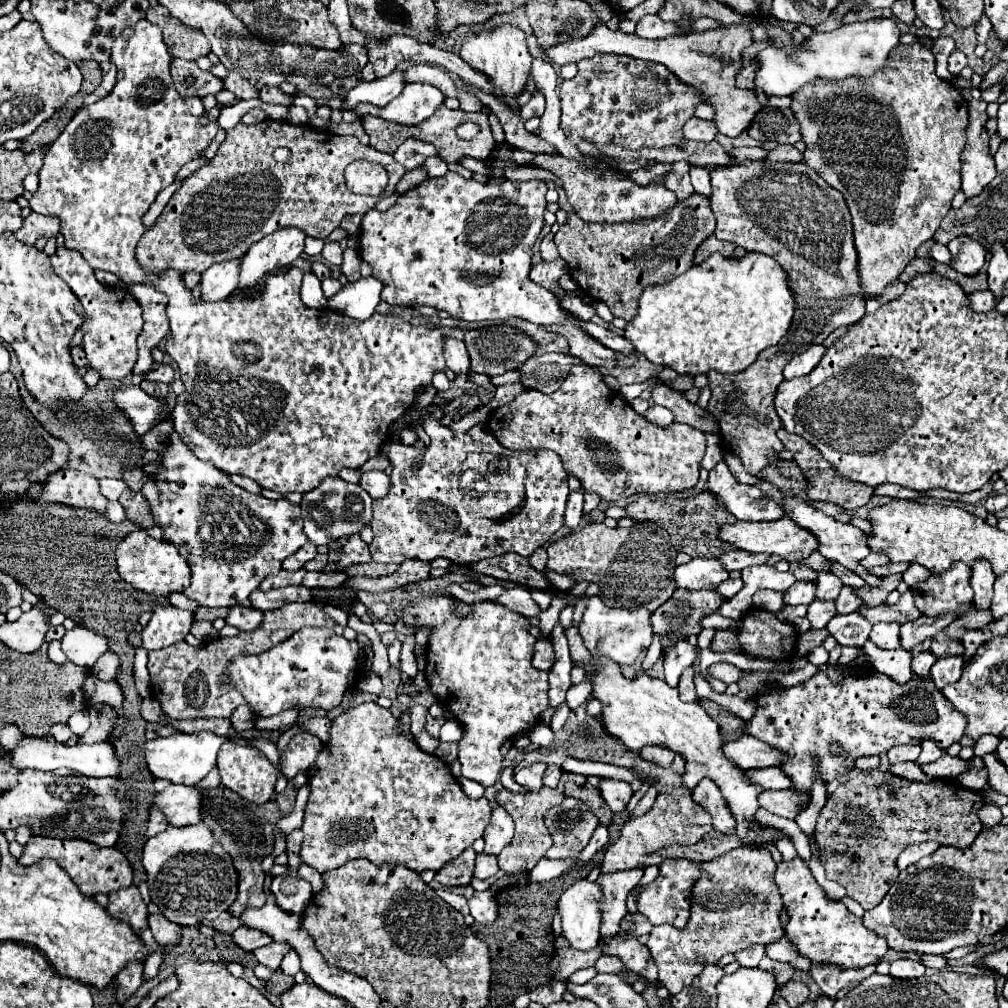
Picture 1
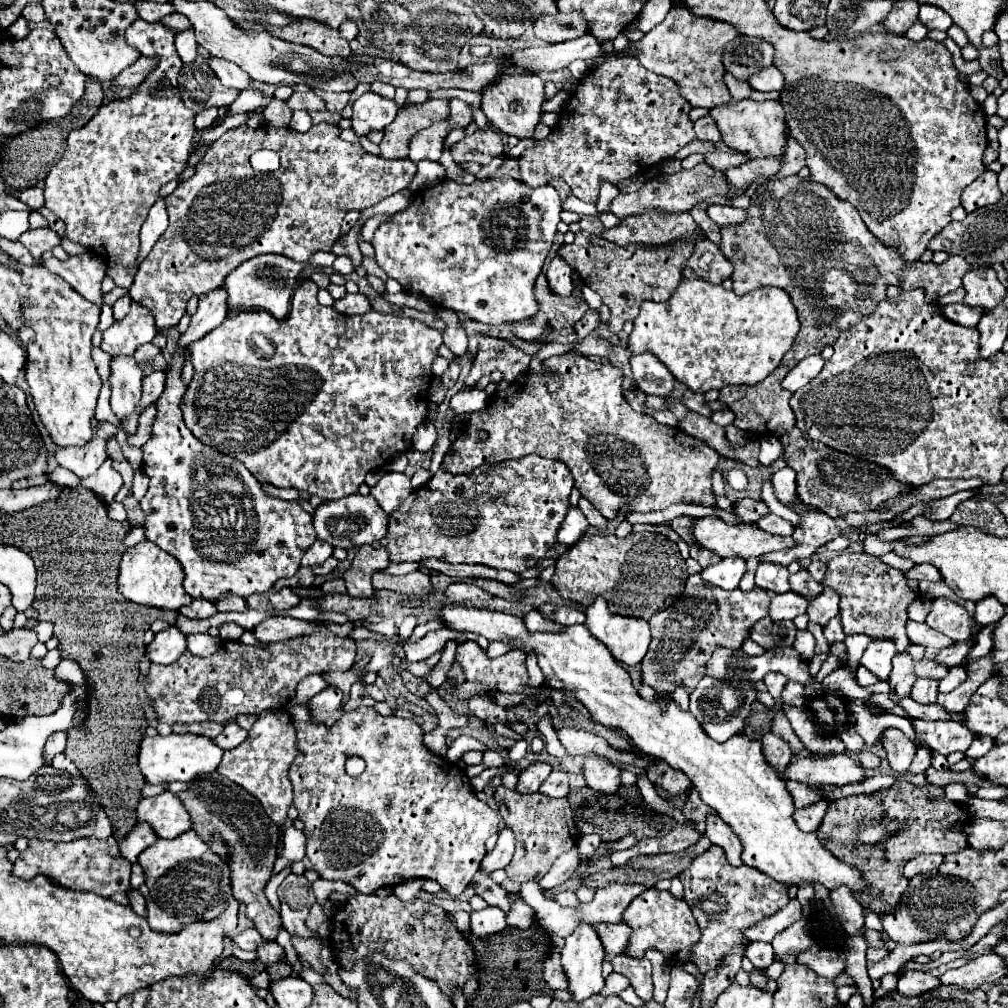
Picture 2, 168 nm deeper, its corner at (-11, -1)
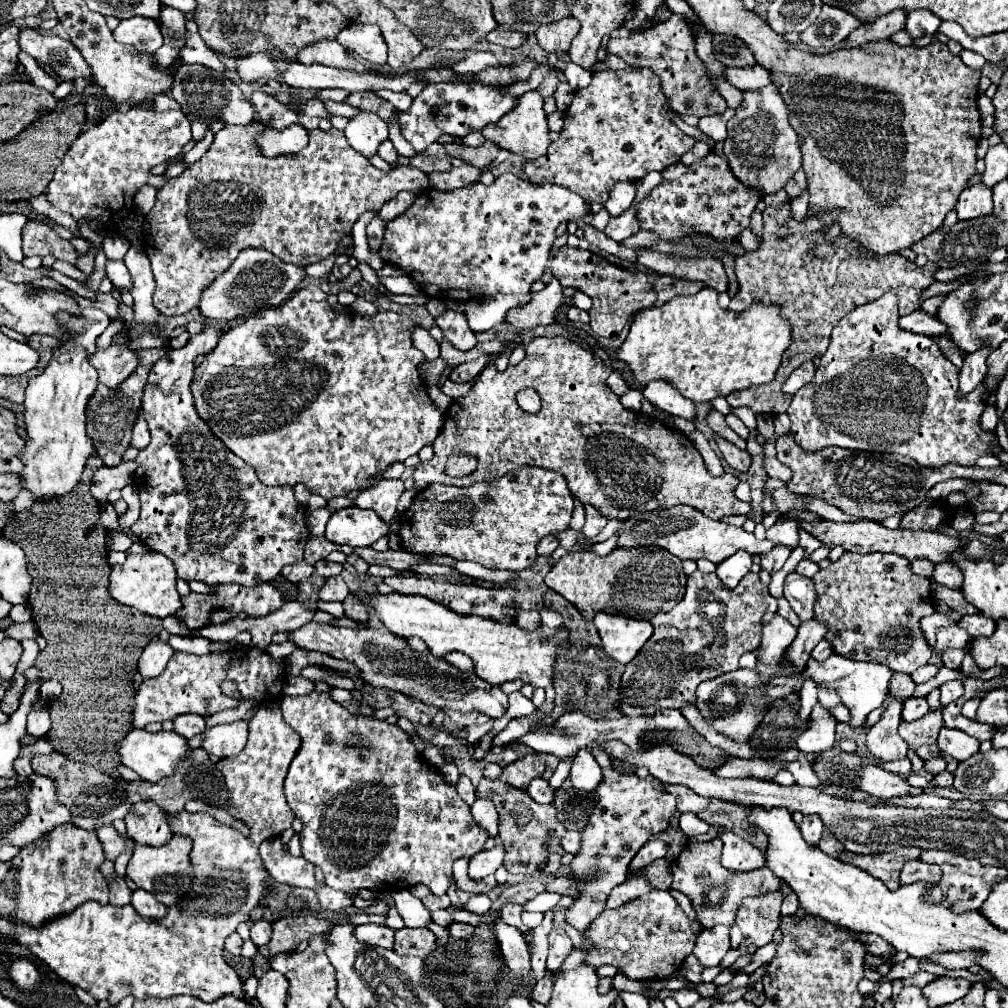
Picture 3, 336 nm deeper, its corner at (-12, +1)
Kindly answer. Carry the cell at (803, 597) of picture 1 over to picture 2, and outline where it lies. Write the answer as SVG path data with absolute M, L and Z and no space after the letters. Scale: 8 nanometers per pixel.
M794 592L778 594L776 598L772 598L770 618L772 620L794 620L800 614L806 614L806 608L808 608L806 598L794 594Z

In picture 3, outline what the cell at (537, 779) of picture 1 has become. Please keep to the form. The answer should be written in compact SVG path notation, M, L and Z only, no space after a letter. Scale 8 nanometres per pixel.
M525 756L525 758L519 758L517 762L505 766L499 780L503 780L505 784L509 784L513 788L525 790L529 786L529 782L533 778L541 776L543 772L545 772L545 764L537 756Z

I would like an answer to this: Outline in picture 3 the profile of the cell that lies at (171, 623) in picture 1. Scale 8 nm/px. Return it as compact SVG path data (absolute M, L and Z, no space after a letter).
M157 640L157 642L149 642L139 658L139 664L137 664L137 670L143 678L155 678L159 676L167 662L173 658L175 650L169 646L169 642L163 642L163 640Z

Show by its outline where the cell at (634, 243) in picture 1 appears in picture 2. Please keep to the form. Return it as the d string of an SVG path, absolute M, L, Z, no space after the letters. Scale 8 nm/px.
M578 232L572 244L558 248L558 254L566 260L566 264L576 270L582 282L598 292L602 302L610 308L612 318L608 324L612 334L618 334L626 320L636 318L644 300L666 302L670 298L682 280L682 266L692 252L694 246L688 246L688 242L676 242L676 246L664 246L664 250L644 250L642 246L628 246L628 250L620 250L620 246L612 246L612 242L588 232Z

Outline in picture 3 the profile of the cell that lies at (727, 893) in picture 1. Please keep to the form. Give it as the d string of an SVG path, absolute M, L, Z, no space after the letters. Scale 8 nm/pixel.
M713 838L709 842L693 842L683 848L679 858L673 862L673 888L687 894L693 908L697 910L697 920L703 924L703 928L713 928L717 924L735 924L737 908L747 896L761 896L765 892L779 892L781 880L773 876L773 872L767 872L767 868L759 868L753 872L729 872L721 866L721 846L723 842L719 838Z

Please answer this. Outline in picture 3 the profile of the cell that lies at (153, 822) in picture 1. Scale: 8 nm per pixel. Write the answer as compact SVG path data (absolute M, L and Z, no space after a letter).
M111 824L109 826L101 826L95 832L97 832L97 838L103 844L103 850L105 850L107 860L111 860L111 862L115 862L117 856L123 850L133 850L135 848L135 840L131 840L129 836L119 836L117 830Z

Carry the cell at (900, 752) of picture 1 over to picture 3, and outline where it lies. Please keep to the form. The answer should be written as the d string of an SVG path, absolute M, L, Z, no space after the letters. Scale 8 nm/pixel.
M889 694L887 702L889 706L885 708L881 720L867 730L867 748L871 750L873 756L885 762L893 762L893 760L905 758L907 754L907 744L897 734L897 726L901 724L903 698Z

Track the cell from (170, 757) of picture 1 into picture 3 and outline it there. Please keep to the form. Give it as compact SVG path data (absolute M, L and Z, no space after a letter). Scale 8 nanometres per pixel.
M131 730L125 740L119 744L119 756L121 756L121 762L135 770L145 782L157 782L161 778L167 778L167 776L173 776L173 772L185 764L185 760L189 758L189 752L191 752L191 746L187 742L187 738L183 738L181 734L177 732L157 732L157 734L151 734L147 730Z

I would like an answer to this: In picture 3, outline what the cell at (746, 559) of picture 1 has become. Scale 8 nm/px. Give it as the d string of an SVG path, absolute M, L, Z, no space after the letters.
M765 458L763 466L769 476L775 476L775 478L783 480L785 484L791 480L791 468L785 468L785 464L781 464L777 458Z

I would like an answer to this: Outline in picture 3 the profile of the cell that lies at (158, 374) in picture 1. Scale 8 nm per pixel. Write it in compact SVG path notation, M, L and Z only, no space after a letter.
M139 410L139 416L135 420L135 428L133 428L133 438L131 438L131 446L135 448L145 448L149 444L149 430L147 430L147 424L145 424L145 418Z

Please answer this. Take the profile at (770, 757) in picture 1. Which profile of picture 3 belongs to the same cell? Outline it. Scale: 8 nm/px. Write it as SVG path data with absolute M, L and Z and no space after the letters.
M865 766L857 774L857 784L861 790L875 794L879 798L893 798L893 796L907 796L907 794L921 794L921 788L911 788L901 776L891 774L879 766Z

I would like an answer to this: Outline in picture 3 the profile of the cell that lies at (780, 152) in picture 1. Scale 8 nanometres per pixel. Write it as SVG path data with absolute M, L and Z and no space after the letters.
M709 152L703 160L689 166L689 172L679 180L663 180L653 188L645 200L637 206L637 216L643 230L655 230L665 240L677 240L687 232L707 232L717 240L733 240L743 228L749 226L749 216L761 200L761 192L745 188L729 172L729 162L715 152Z

